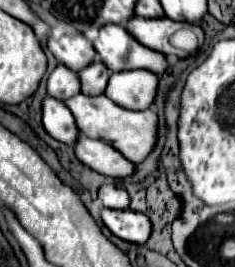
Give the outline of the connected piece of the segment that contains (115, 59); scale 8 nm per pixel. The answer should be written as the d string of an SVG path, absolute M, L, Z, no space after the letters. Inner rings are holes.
M120 24L102 26L98 38L92 44L98 56L102 58L102 62L112 72L144 68L154 74L162 74L166 70L164 56L160 52L148 50L146 46L138 44Z

